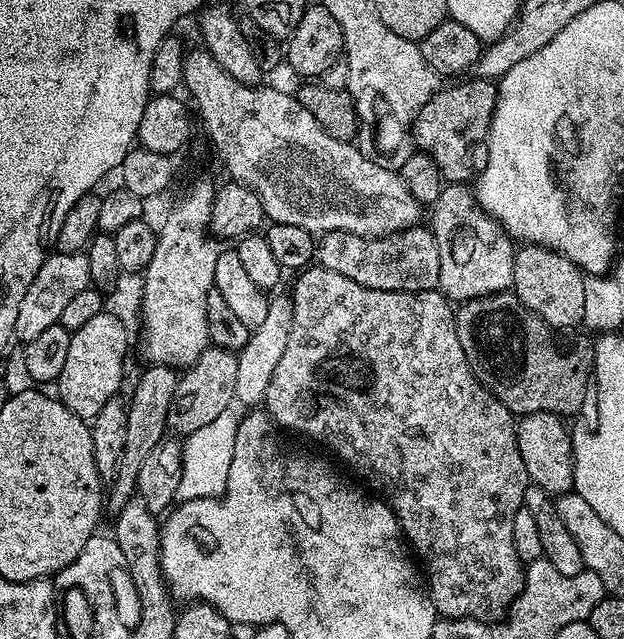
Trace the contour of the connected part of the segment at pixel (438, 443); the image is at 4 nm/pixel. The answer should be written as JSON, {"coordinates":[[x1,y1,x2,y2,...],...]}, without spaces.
{"coordinates":[[308,267,296,277,299,278,296,279,295,286,289,290,293,303,293,331,289,331,285,355,281,355,281,363,277,363,277,371,273,373,273,379,267,388,266,412,271,414,271,420,276,426,283,428,284,425,295,433,304,433,305,436,328,445,357,476,364,477,372,485,372,490,380,489,375,491,381,494,382,500,395,513,406,544,413,553,415,548,414,556,419,556,427,568,429,600,440,618,471,617,475,621,490,622,502,618,514,603,515,596,523,589,525,565,513,547,513,519,517,511,524,508,523,496,529,482,515,438,516,418,475,378,461,347,461,339,457,339,452,302,435,289,424,293,394,293,361,287,361,283,353,283,353,279,345,279,345,275,337,275,337,271,322,267]]}

